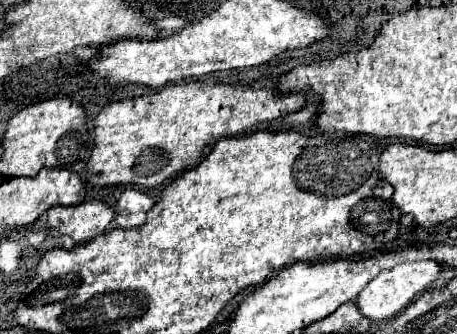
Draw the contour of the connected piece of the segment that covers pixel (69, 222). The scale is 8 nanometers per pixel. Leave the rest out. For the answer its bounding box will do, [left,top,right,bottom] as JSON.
[47,200,113,244]

